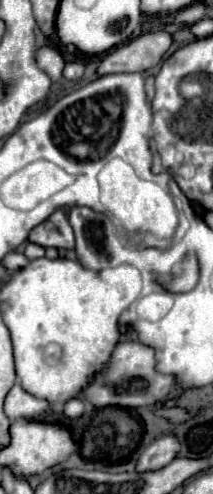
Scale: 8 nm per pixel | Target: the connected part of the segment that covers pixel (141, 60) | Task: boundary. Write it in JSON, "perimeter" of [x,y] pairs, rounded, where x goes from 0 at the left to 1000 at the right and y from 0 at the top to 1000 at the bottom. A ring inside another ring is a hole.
{"perimeter":[[[737,65],[737,69],[662,69],[653,77],[568,89],[531,105],[512,105],[465,138],[455,150],[531,150],[531,146],[662,146],[728,134],[756,113],[803,93],[803,69]]]}

